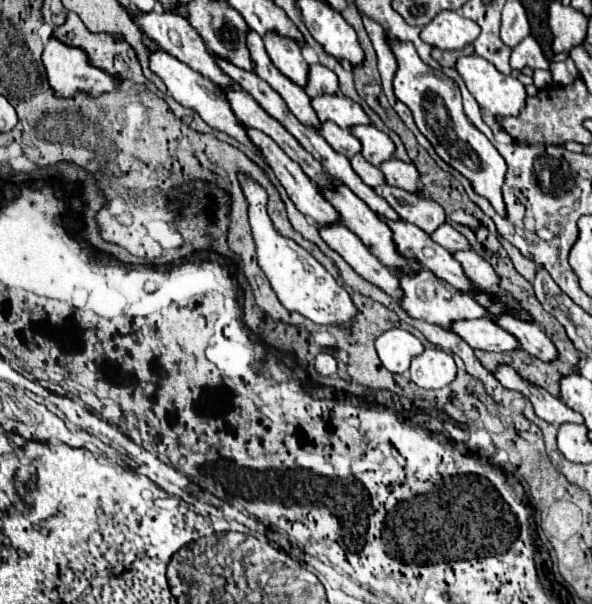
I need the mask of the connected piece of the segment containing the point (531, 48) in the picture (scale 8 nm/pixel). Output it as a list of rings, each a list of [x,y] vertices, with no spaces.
[[[529,35],[527,39],[523,39],[523,41],[513,49],[511,67],[513,67],[513,69],[523,69],[523,67],[549,69],[549,61],[543,57],[539,43]]]

